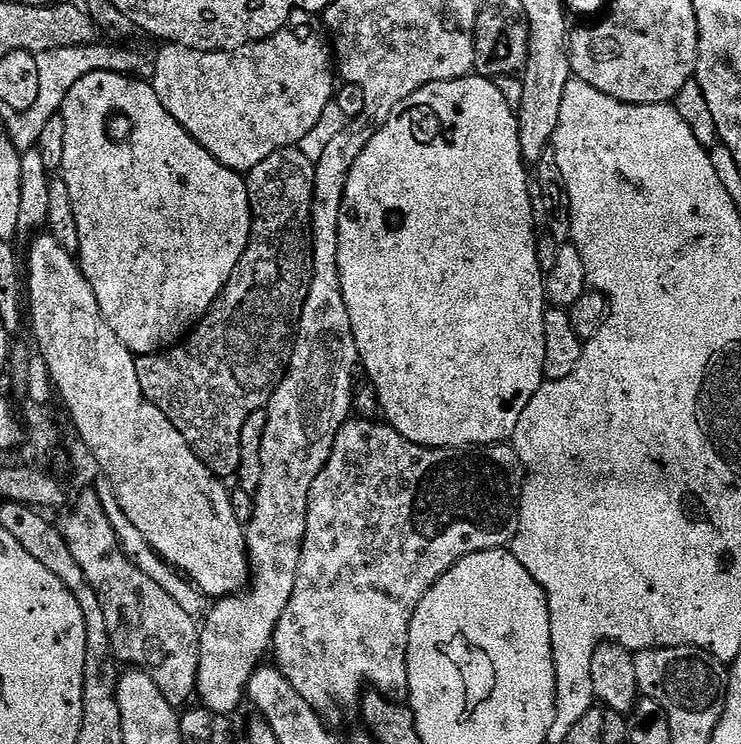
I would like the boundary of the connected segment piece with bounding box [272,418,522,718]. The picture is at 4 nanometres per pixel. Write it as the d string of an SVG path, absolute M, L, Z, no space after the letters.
M349 418L345 424L340 427L338 434L334 438L334 446L330 458L326 462L326 466L322 466L322 470L318 474L318 478L314 478L314 486L310 486L310 498L308 499L308 513L306 514L306 534L302 542L302 550L300 551L300 565L298 566L298 578L294 582L294 594L290 594L290 602L286 602L286 610L282 610L282 618L278 622L276 632L272 636L272 648L274 656L276 652L275 667L279 668L283 674L298 690L298 694L302 694L306 702L323 718L336 716L340 712L343 704L361 703L361 697L367 688L383 693L389 698L404 698L408 694L408 639L410 638L410 622L414 618L414 610L418 606L418 602L422 602L422 598L434 586L434 582L438 582L438 578L442 578L442 574L446 574L446 570L450 570L462 558L466 558L470 554L478 554L482 550L494 550L495 548L508 548L512 543L512 539L518 534L518 522L520 521L520 493L518 489L522 484L522 468L518 463L518 457L515 451L507 450L500 446L484 446L479 450L465 450L463 448L423 448L414 442L410 442L406 438L402 438L402 434L398 434L387 424L387 422L377 422L376 420L361 420L359 418Z

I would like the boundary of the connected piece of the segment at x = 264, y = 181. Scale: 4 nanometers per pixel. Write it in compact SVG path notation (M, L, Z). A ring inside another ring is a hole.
M299 147L278 150L274 154L270 154L270 158L258 162L258 166L254 166L252 171L247 173L248 201L252 207L250 238L248 239L246 250L238 262L238 266L234 266L234 274L230 274L230 282L226 282L226 286L218 294L218 298L212 303L208 313L202 317L199 324L195 325L194 331L187 339L159 354L141 356L136 361L138 382L142 386L144 396L148 400L148 403L151 404L152 407L162 410L162 414L166 414L166 418L170 418L170 422L174 422L178 434L182 434L182 438L186 438L186 442L192 447L196 457L198 457L198 459L212 471L212 475L217 478L229 478L228 476L232 478L237 475L240 462L239 440L242 438L242 426L245 425L250 414L254 414L255 411L260 409L267 409L268 401L271 396L275 394L276 388L280 385L280 381L283 380L286 365L292 358L294 337L298 332L302 306L306 302L306 294L310 290L310 282L312 281L310 229L312 227L312 191L314 190L315 173L315 163L310 158L306 158L306 154L302 154Z

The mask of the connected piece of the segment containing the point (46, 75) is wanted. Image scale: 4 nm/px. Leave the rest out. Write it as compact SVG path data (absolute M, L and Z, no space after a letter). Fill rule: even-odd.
M97 42L86 46L70 46L62 50L46 50L35 53L38 62L38 98L34 106L25 112L3 113L2 126L8 131L8 141L17 152L23 154L37 147L42 130L46 122L55 116L61 115L66 94L74 90L74 85L82 82L86 74L95 72L121 72L124 76L133 78L148 78L152 75L153 61L148 60L140 52L131 52L128 48L111 48L108 44Z

